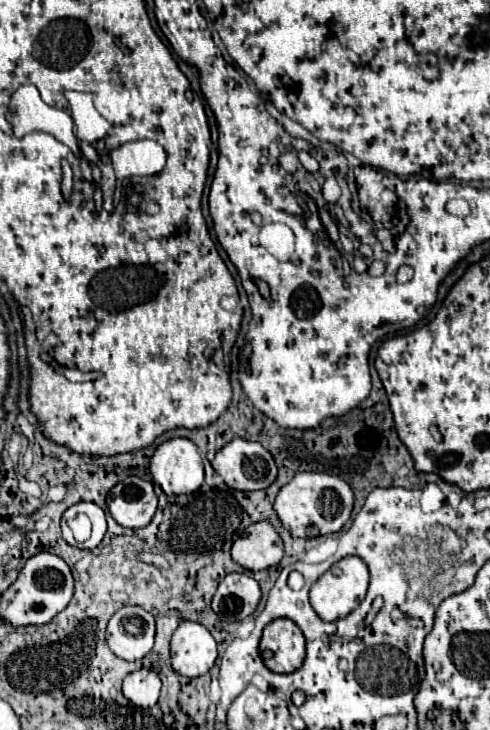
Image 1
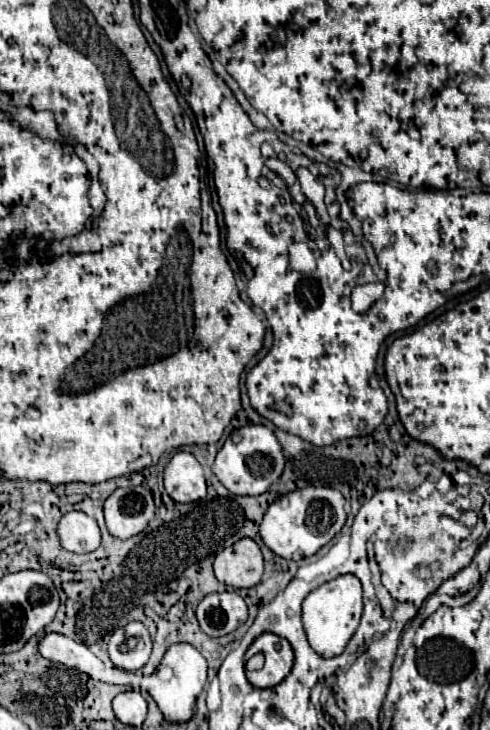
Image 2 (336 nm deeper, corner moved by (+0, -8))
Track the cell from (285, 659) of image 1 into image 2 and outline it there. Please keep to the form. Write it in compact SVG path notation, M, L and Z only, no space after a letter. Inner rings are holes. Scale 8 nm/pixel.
M263 633L247 649L247 659L253 657L255 653L265 655L265 665L259 671L247 671L247 679L251 681L251 685L259 689L275 687L291 673L293 649L287 639L275 633Z

